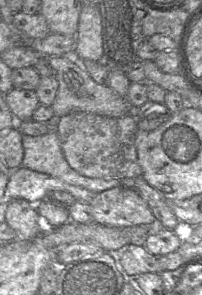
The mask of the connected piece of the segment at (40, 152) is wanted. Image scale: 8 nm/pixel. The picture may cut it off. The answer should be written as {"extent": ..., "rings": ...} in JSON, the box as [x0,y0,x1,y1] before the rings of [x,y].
{"extent":[22,129,123,193],"rings":[[[50,129],[41,136],[22,135],[22,146],[22,167],[58,178],[93,193],[101,193],[123,185],[123,181],[89,178],[72,169],[64,158],[55,129]]]}

